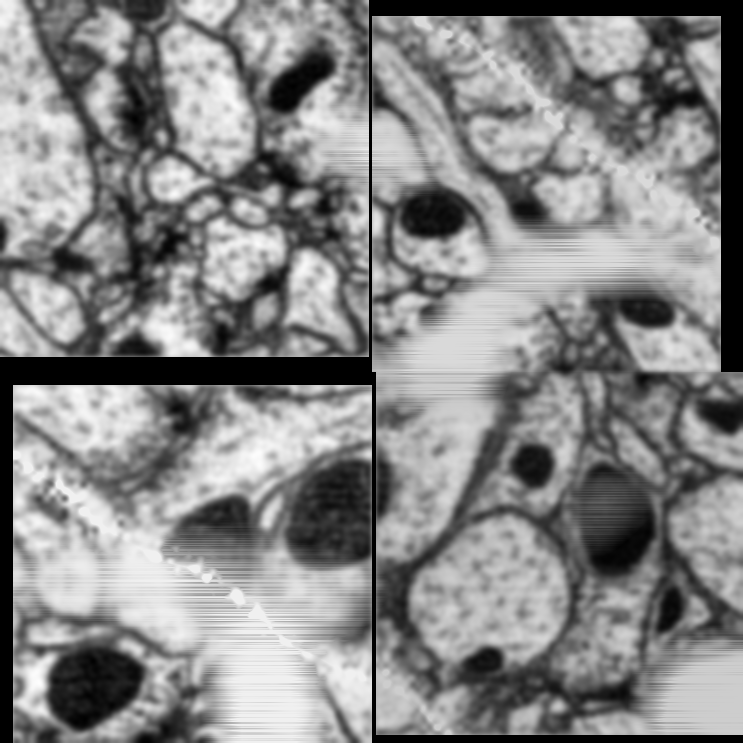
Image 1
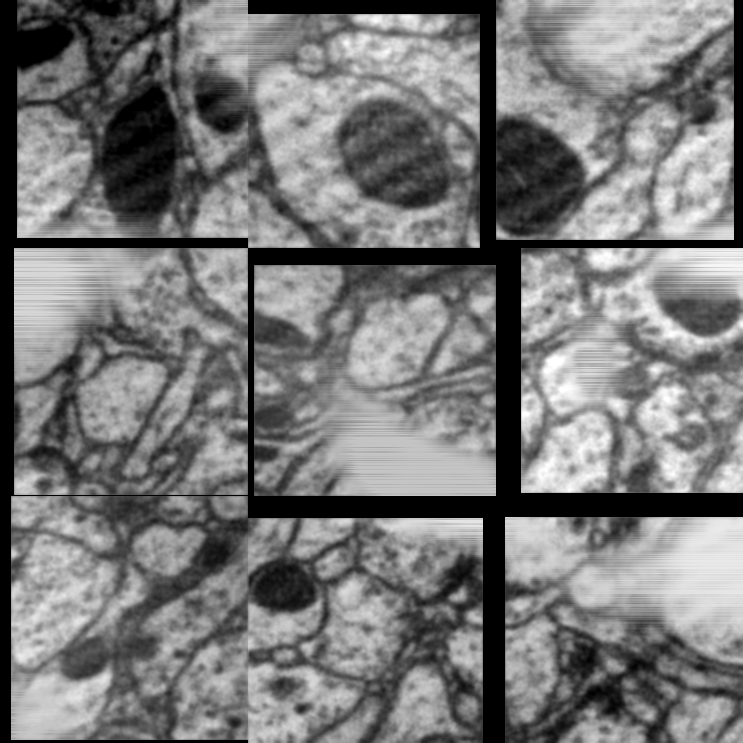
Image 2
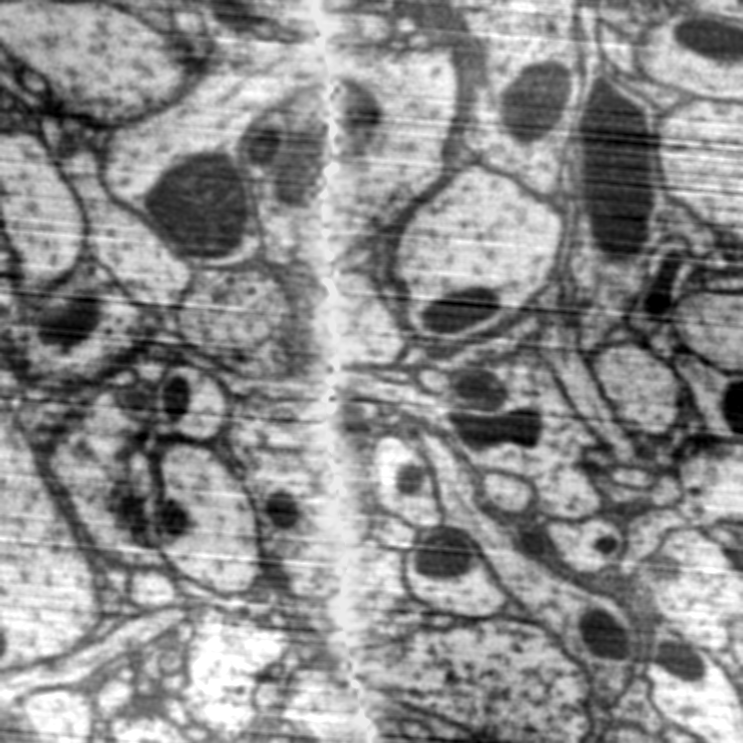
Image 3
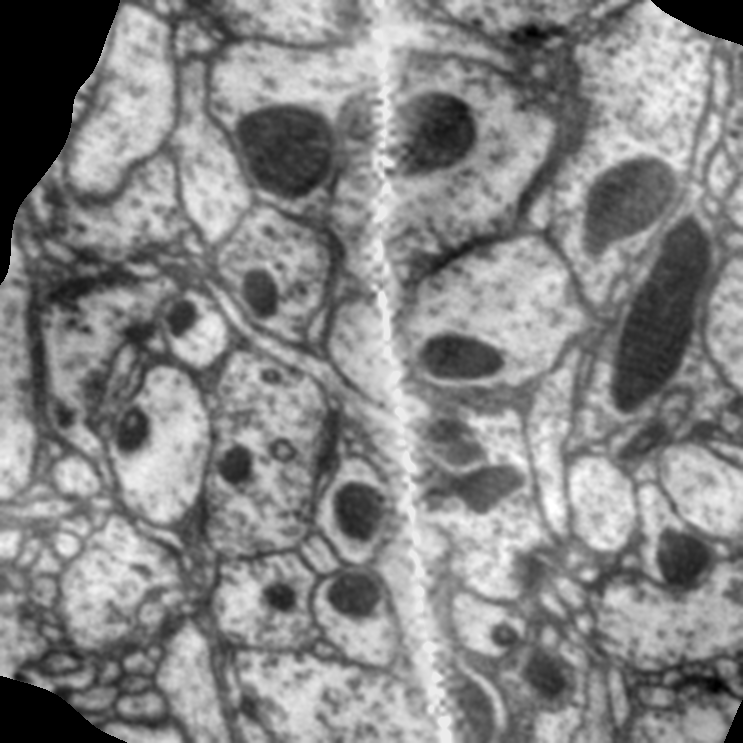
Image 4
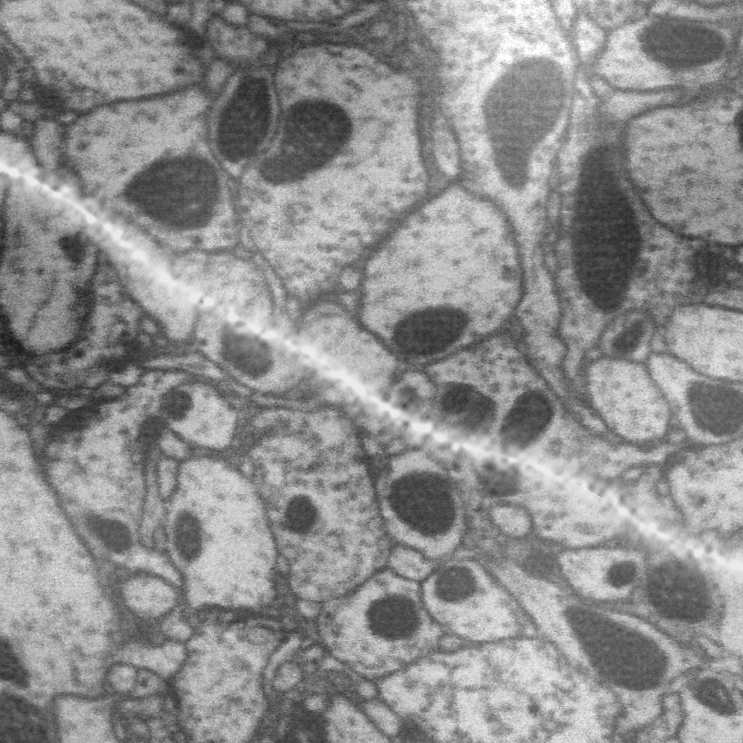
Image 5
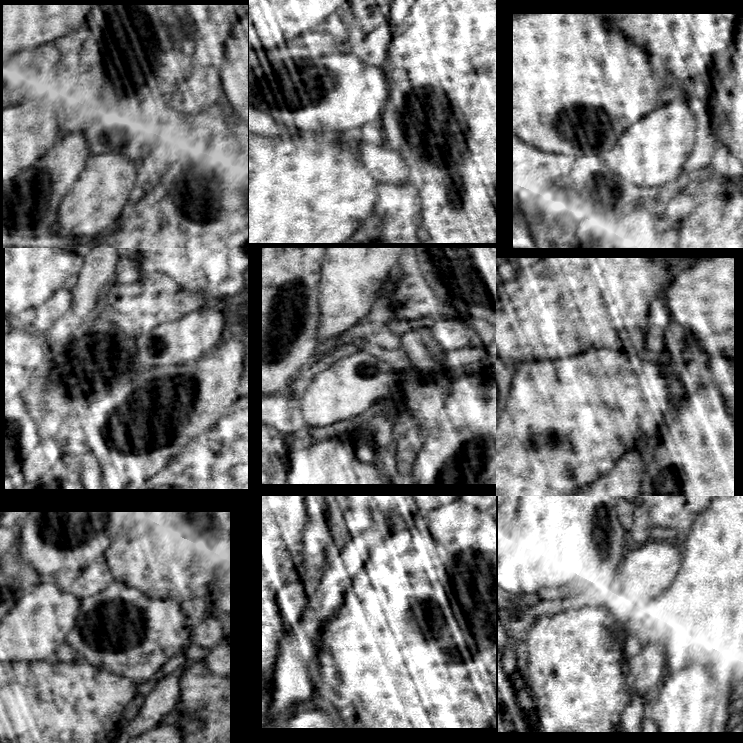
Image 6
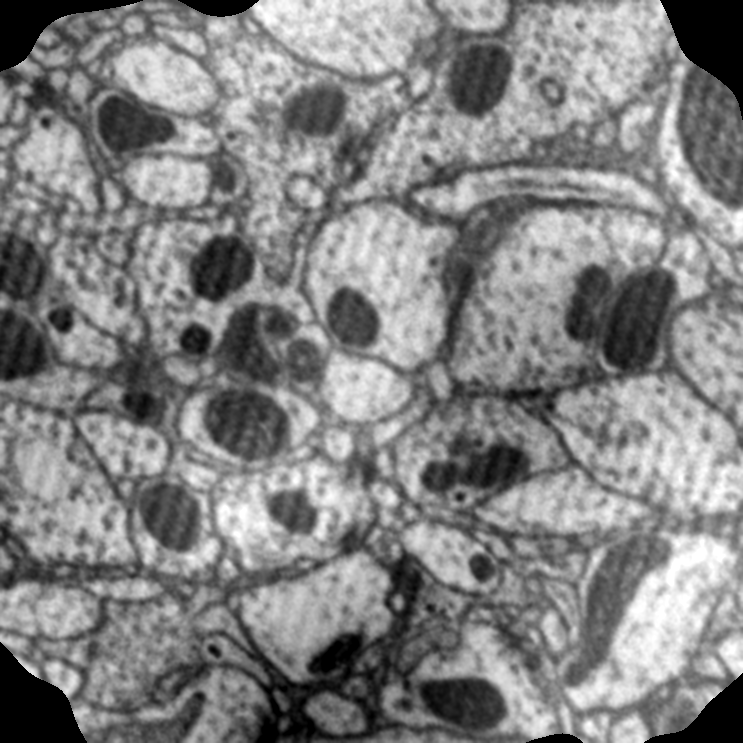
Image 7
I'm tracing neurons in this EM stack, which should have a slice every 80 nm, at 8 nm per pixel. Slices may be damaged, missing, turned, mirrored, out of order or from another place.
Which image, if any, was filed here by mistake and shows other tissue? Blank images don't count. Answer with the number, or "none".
none

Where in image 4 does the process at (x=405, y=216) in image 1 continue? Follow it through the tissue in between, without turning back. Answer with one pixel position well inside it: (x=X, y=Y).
(x=351, y=608)

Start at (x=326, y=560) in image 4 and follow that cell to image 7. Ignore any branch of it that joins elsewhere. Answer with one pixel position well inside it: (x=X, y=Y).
(x=199, y=476)

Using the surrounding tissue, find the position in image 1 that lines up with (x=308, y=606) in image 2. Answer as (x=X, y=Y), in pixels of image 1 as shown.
(x=408, y=235)

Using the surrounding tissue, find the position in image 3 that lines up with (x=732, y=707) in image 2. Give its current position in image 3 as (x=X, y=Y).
(x=21, y=700)

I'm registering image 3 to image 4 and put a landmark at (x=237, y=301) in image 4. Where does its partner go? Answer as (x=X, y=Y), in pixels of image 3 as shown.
(x=216, y=370)

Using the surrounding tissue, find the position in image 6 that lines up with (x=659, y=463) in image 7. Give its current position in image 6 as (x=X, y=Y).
(x=599, y=434)

